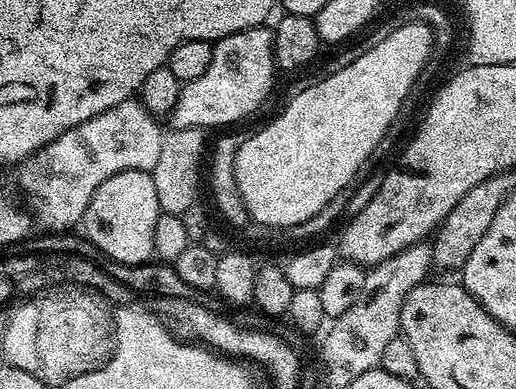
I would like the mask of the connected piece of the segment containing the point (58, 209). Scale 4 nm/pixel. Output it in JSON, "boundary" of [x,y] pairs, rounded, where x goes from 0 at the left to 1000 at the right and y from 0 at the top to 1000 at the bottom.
{"boundary":[[[254,254],[124,337],[83,383],[72,383],[60,404],[50,404],[33,427],[35,476],[50,504],[47,527],[62,550],[64,566],[83,578],[83,591],[124,599],[141,591],[157,571],[163,542],[178,501],[202,470],[233,440],[269,434],[297,445],[310,409],[310,378],[318,378],[318,332],[306,324],[308,303],[275,272],[273,257]]]}

